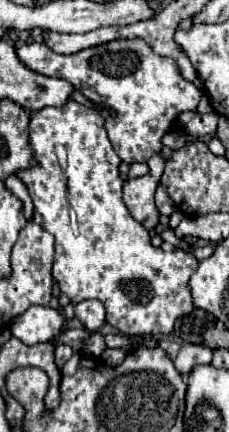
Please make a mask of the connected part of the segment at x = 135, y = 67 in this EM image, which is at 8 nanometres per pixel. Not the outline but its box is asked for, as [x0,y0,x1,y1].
[17,39,201,165]

